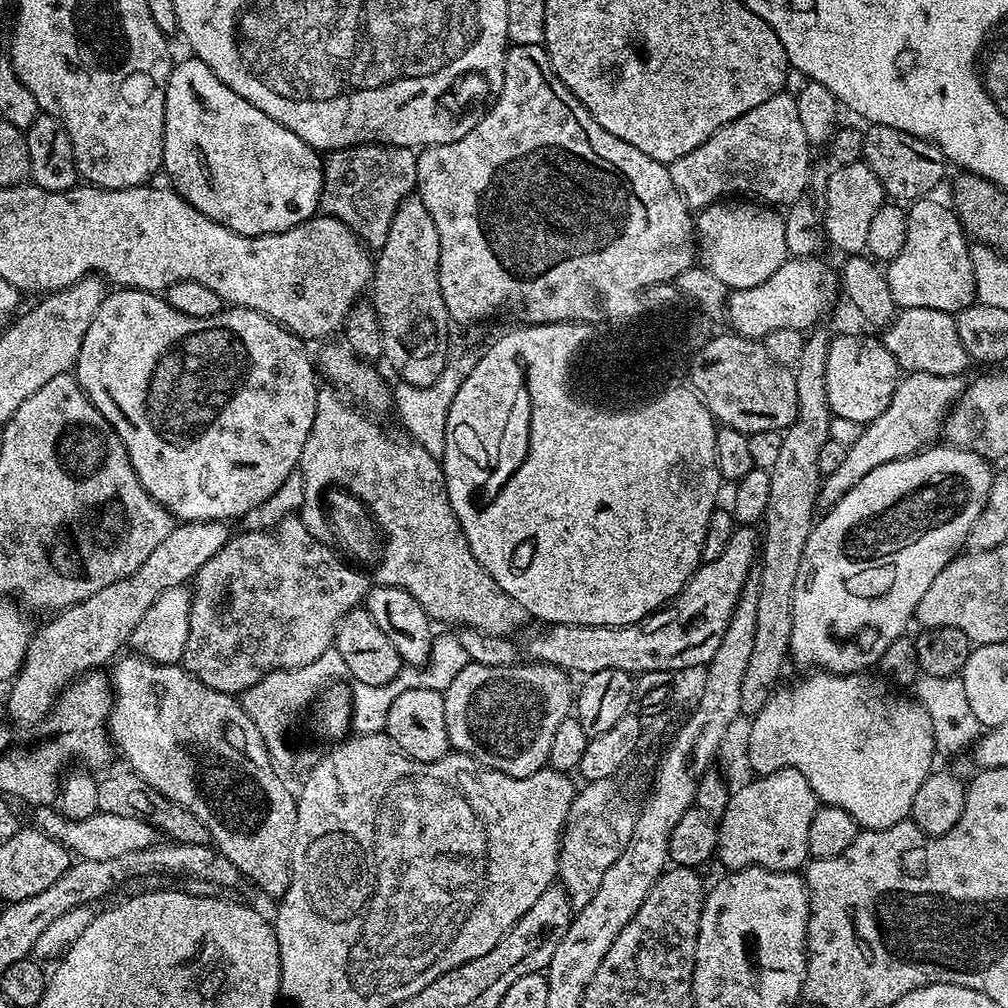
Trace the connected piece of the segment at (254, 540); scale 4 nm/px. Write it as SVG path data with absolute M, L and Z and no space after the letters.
M289 514L275 525L271 530L251 530L252 532L240 532L229 535L228 541L218 554L214 554L214 558L210 558L208 562L200 570L196 572L194 579L190 584L192 601L190 602L190 632L186 638L186 648L184 650L184 659L182 666L190 674L194 674L196 678L202 682L206 682L206 686L210 686L219 692L229 694L242 694L250 686L257 684L267 672L274 672L278 668L301 668L302 666L310 666L310 662L320 660L322 654L326 654L326 650L334 647L336 642L336 631L342 622L342 618L352 608L359 608L365 603L365 597L370 589L370 580L363 576L363 571L357 570L351 563L345 562L338 555L335 547L325 544L323 540L318 539L314 535L313 529L300 519L299 515Z

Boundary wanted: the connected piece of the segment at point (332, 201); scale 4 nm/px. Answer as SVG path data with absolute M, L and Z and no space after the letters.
M356 144L353 148L329 151L322 160L324 177L320 208L327 215L341 220L369 249L379 250L386 242L386 234L390 234L390 222L394 222L398 206L407 196L413 195L416 186L416 158L417 153L413 149L393 144Z

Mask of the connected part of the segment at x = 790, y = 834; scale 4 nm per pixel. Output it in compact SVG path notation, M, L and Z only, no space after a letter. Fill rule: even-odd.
M780 768L733 791L728 809L719 817L716 856L725 869L765 868L775 872L795 872L809 859L806 837L818 807L810 782L793 768Z

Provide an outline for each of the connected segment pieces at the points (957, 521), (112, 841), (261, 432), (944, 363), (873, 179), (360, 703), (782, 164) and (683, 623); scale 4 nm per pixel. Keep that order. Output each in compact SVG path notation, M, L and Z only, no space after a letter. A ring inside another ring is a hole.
M929 446L916 453L915 456L907 456L894 462L886 462L862 482L854 485L837 504L831 505L824 517L817 519L812 526L812 533L806 538L806 550L802 550L802 566L798 566L798 578L794 582L794 630L790 634L790 656L793 661L805 664L808 670L823 670L825 672L862 672L879 665L882 654L886 654L886 646L894 642L899 636L905 635L909 631L908 623L913 623L916 615L918 602L922 602L922 594L930 590L930 582L942 574L942 570L951 560L955 560L958 553L965 547L970 526L974 526L974 518L982 514L986 506L986 498L990 494L990 486L994 479L993 466L987 459L969 449L957 448L953 446L943 446L936 448Z
M52 806L37 807L35 812L35 827L57 840L62 847L68 849L69 853L75 854L81 860L118 858L119 855L130 854L134 850L146 850L150 846L161 843L162 840L162 833L153 824L126 814L106 814L97 810L90 818L67 820Z
M120 288L109 291L104 297L102 306L98 306L98 314L94 314L94 322L90 322L90 330L86 330L86 338L82 338L82 350L78 350L78 358L74 365L74 375L81 390L88 396L88 401L106 418L108 425L118 434L122 446L128 452L130 462L134 466L134 474L138 474L138 482L164 507L171 512L177 521L190 520L222 520L233 522L239 516L247 517L282 482L288 475L297 471L300 455L306 446L306 438L310 434L310 426L314 426L314 414L318 402L318 372L314 360L308 357L305 341L290 330L286 330L278 322L266 318L266 314L258 314L258 310L249 308L225 307L224 311L210 318L190 318L190 314L178 314L174 306L168 304L163 295L154 292L142 292L139 288Z
M900 308L882 336L886 350L894 354L896 364L905 373L925 372L939 376L967 373L970 361L966 346L958 338L956 317L951 312L929 308Z
M863 159L853 164L841 164L831 169L832 173L827 173L826 183L822 189L824 195L824 208L822 204L822 232L828 240L843 254L860 254L866 249L866 237L870 231L870 221L874 219L874 214L878 214L878 210L886 202L886 193L882 182L878 182L878 178L874 174L874 170L870 170L870 166L864 163Z
M437 635L432 641L432 649L429 652L427 663L420 665L420 667L401 667L399 674L389 684L383 684L382 686L356 684L352 688L351 731L356 734L383 732L384 719L390 710L390 702L394 702L394 698L398 698L398 694L415 688L443 692L445 688L450 686L450 682L454 682L454 678L458 678L458 674L462 674L462 670L469 662L466 650L462 648L462 642L449 637L447 640L446 637Z
M780 93L774 98L766 98L768 104L762 102L762 106L754 106L753 110L748 110L734 122L722 126L702 146L690 150L690 154L682 154L672 164L668 165L668 173L674 182L674 186L679 190L680 197L688 204L689 209L703 210L710 204L715 204L721 199L722 194L732 192L742 192L750 194L752 198L758 199L763 203L778 208L786 208L789 204L801 199L805 195L805 188L809 187L812 170L810 161L812 160L812 146L810 143L804 145L804 152L788 152L788 150L798 150L802 144L802 133L804 129L795 106L786 108L785 93Z
M740 526L735 529L722 554L714 561L703 561L695 574L686 582L686 586L663 608L652 612L633 624L621 628L606 626L582 626L581 624L553 624L545 627L545 632L532 636L528 640L528 652L533 661L541 664L553 664L569 674L587 674L598 670L626 670L633 674L662 670L679 674L687 668L707 666L710 658L714 658L714 650L718 650L718 642L722 642L722 634L726 634L726 626L734 614L734 606L742 594L742 586L753 575L754 565L758 560L758 532L752 526Z

